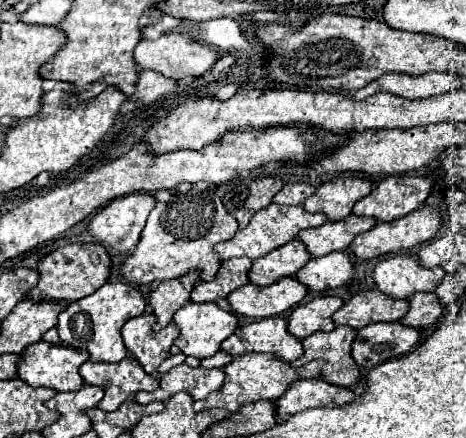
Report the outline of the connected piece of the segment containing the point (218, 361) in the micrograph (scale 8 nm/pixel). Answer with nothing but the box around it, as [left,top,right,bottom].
[201,351,231,369]

